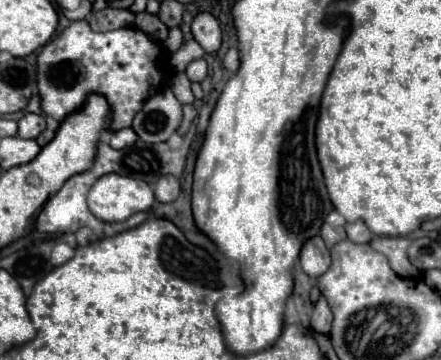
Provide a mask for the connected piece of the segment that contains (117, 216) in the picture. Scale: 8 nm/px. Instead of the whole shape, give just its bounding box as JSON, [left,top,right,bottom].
[87,173,153,223]

